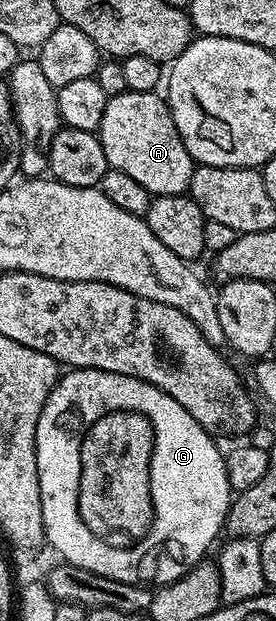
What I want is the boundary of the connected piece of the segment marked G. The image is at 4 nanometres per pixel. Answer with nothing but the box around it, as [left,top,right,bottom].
[35,369,233,585]

